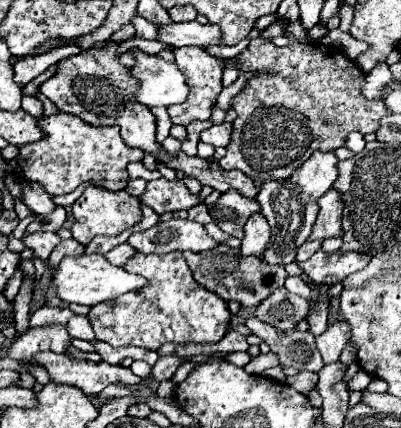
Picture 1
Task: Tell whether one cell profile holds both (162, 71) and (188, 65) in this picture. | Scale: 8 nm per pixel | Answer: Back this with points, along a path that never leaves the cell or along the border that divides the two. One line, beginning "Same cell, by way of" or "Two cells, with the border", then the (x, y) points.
Two cells, with the border (168, 108), (173, 105), (182, 104), (182, 102), (186, 101), (189, 94), (189, 86), (185, 76), (178, 70), (176, 63), (173, 62)

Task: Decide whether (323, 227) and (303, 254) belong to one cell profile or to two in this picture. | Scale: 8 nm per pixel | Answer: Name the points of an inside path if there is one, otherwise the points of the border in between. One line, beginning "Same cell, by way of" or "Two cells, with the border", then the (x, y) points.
Two cells, with the border (307, 240), (323, 241)

